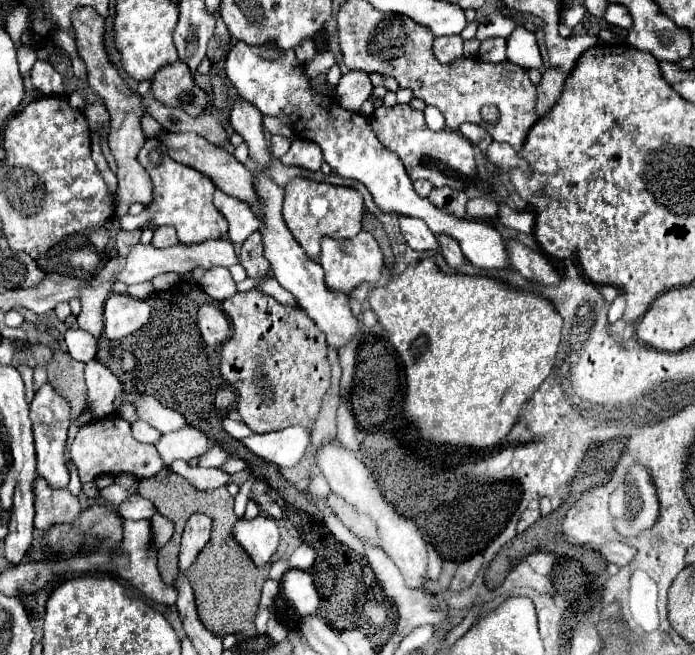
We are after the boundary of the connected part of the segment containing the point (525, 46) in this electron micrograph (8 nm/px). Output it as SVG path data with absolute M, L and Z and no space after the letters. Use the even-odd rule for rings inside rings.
M516 26L508 36L508 60L520 68L542 70L542 58L536 44L536 36L524 26Z

